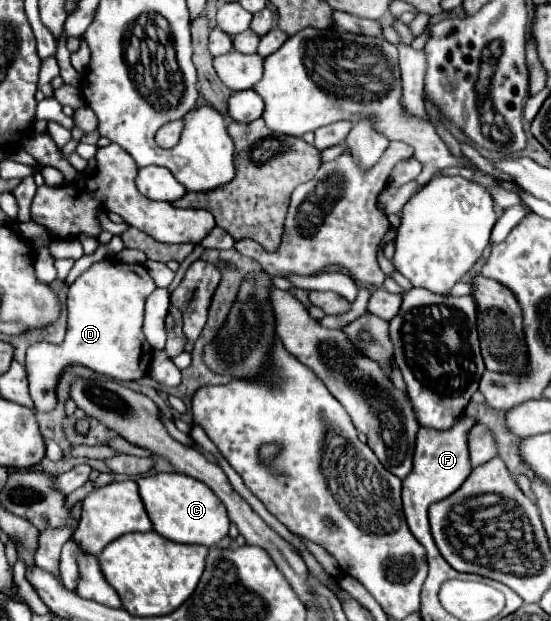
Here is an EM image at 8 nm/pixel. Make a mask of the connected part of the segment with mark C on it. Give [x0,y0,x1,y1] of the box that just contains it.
[137,474,229,548]

